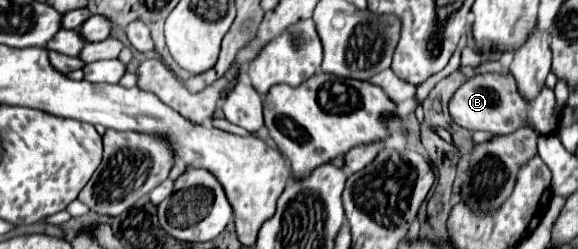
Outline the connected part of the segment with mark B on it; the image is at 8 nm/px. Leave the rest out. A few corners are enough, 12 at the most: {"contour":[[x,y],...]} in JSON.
{"contour":[[477,74],[449,100],[469,132],[553,134],[555,92],[533,100],[511,74]]}

